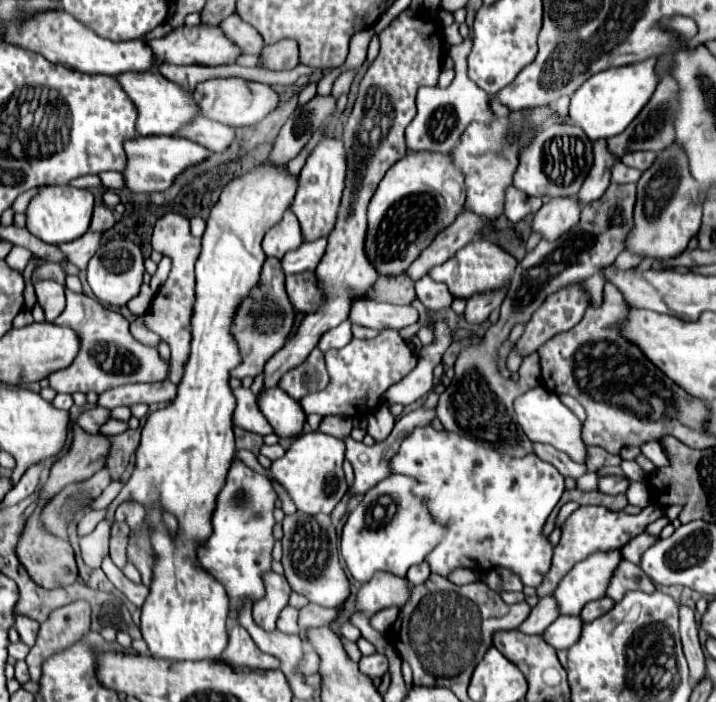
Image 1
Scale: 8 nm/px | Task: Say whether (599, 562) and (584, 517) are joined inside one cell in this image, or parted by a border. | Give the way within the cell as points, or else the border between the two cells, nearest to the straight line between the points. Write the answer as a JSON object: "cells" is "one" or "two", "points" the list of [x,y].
{"cells":"two","points":[[552,596],[555,588],[558,587],[562,579],[572,570],[576,563],[581,563],[584,559],[598,551],[621,550]]}

